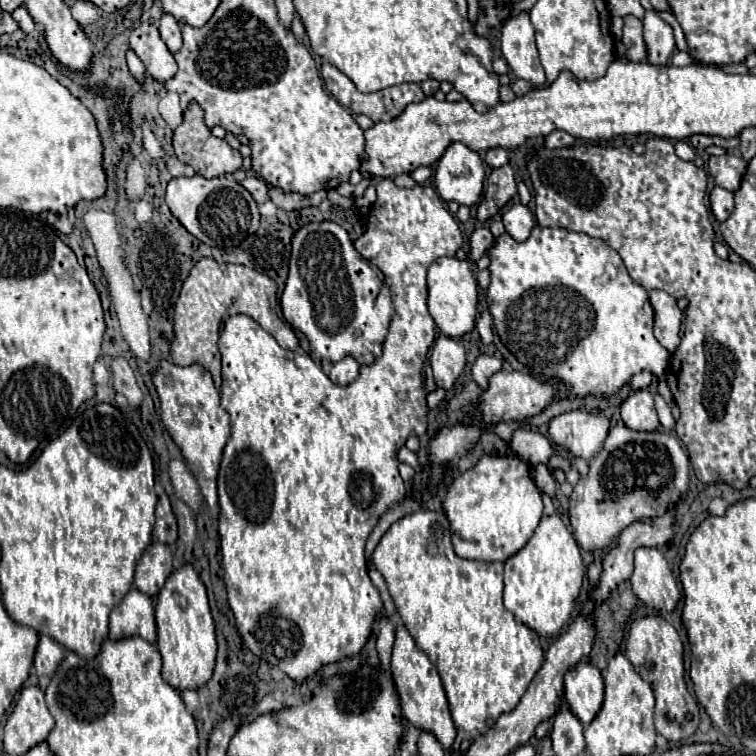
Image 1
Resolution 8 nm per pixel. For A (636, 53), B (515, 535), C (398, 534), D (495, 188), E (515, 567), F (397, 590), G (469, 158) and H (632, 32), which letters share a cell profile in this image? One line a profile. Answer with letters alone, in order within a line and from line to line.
A H
B
C F
D
E
G

